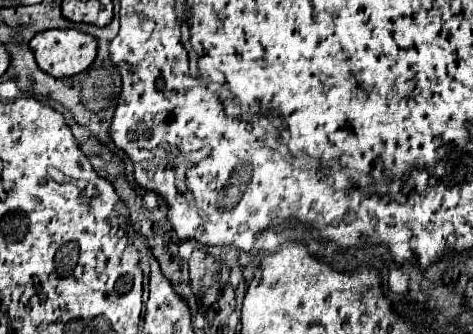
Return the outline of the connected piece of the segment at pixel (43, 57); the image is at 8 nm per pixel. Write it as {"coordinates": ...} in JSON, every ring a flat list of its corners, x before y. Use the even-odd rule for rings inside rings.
{"coordinates":[[69,28,69,30,45,30,39,32,31,42,31,48,35,50,35,58,39,68,43,68,43,72,55,76,55,78,63,78,63,76,73,76,83,72,85,68,91,66,91,62,97,56,97,38,91,34,85,34,81,30]]}

